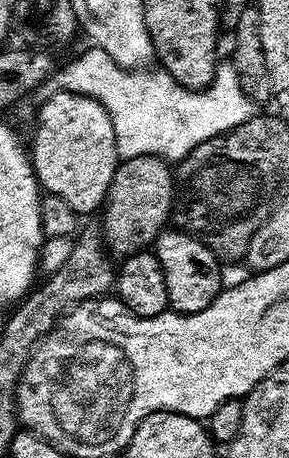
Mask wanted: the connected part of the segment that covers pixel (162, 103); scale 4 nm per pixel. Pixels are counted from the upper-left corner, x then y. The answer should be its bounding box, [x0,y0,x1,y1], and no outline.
[47,45,255,161]

